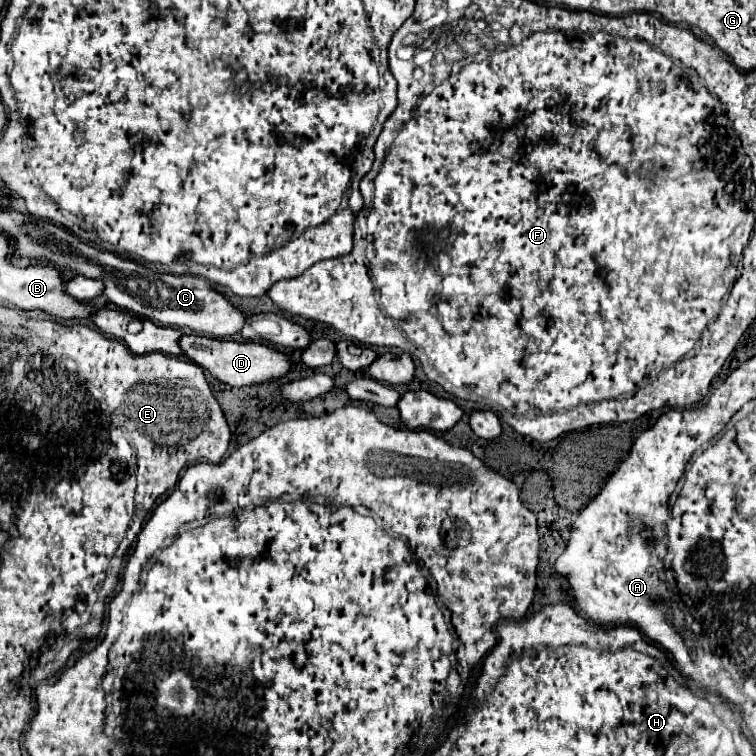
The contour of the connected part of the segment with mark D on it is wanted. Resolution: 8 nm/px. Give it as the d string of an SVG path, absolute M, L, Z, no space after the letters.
M182 335L180 337L180 349L186 357L190 357L198 367L210 371L216 379L222 383L228 383L232 387L242 387L242 385L256 385L268 379L282 377L290 363L286 355L268 349L262 343L238 343L238 341L224 341L224 339L210 339L202 335Z

